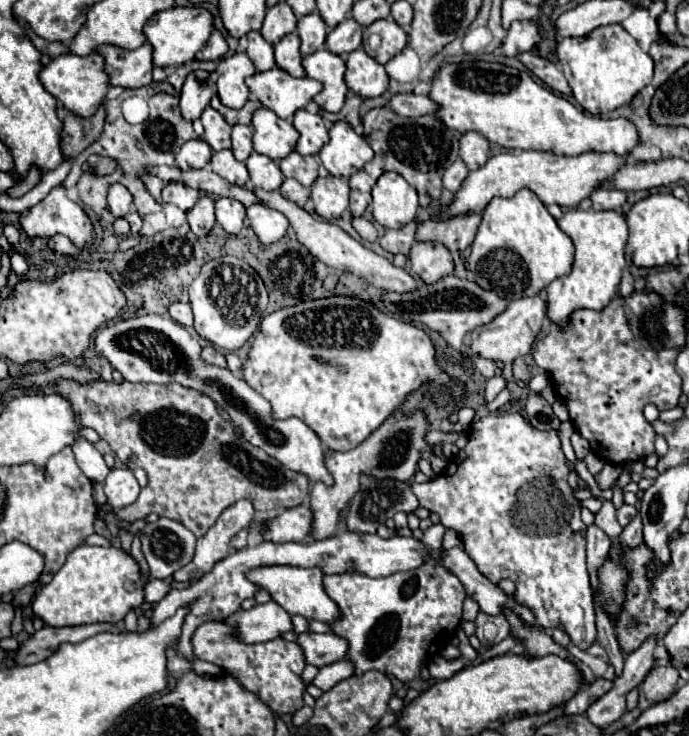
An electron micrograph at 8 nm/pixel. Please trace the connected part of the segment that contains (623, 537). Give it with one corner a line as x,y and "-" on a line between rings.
636,516
624,530
622,534
616,538
618,544
622,544
624,548
634,548
638,544
642,544
642,522
640,516

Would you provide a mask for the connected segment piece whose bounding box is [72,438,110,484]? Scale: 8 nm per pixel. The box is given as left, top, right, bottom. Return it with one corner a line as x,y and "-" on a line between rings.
78,440
74,446
72,446
74,454
76,454
76,462
80,466
80,470
92,480
92,482
104,482
106,476
108,476
108,466
102,458
102,454
88,442
88,440

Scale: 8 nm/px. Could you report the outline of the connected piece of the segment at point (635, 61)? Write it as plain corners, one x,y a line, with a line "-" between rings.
620,24
600,26
582,38
564,38
558,42
556,54
576,102
594,116
628,104
654,74
652,58

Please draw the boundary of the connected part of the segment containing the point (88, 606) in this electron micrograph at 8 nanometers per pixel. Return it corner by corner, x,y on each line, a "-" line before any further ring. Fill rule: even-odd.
88,546
74,548
64,566
54,574
52,582
44,584
32,602
32,612
48,626
80,626
94,622
118,624
128,610
144,602
144,584
138,562
122,548

